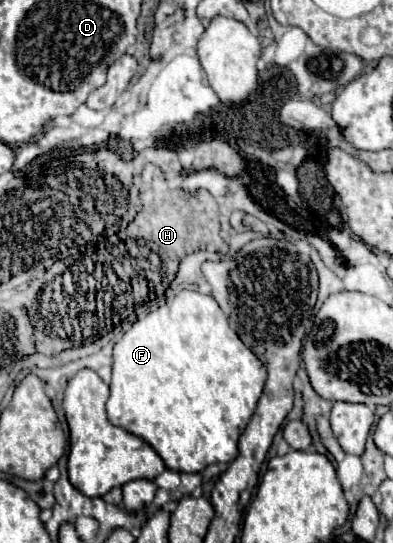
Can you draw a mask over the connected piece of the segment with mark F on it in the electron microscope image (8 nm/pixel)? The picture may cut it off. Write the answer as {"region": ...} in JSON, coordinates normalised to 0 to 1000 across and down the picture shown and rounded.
{"region":[[[458,536],[427,558],[394,549],[346,565],[344,578],[346,595],[290,635],[275,775],[366,808],[438,867],[514,871],[529,856],[585,853],[606,838],[606,805],[667,727],[677,676],[585,606],[580,584],[534,543]]]}

